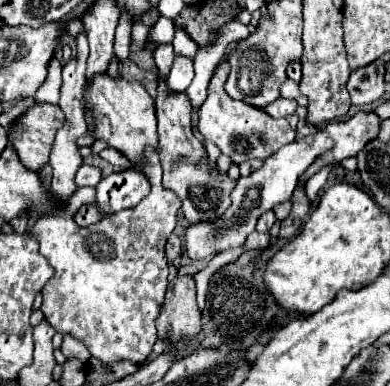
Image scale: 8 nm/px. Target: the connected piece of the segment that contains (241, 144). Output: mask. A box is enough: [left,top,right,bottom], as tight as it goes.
[199,63,295,163]

